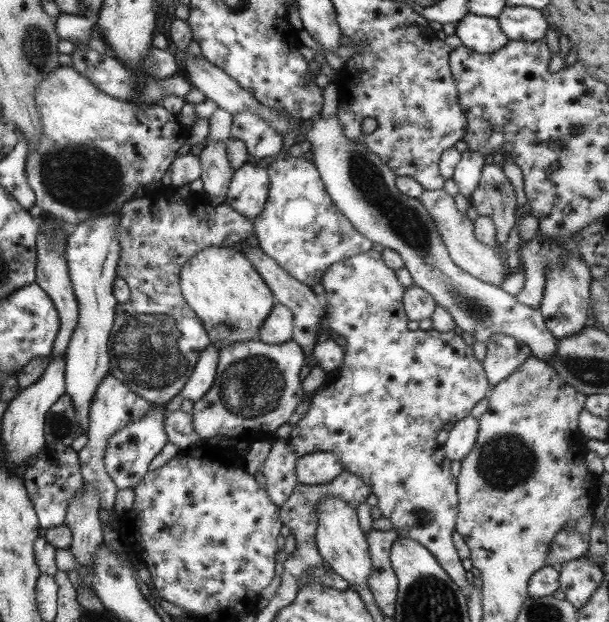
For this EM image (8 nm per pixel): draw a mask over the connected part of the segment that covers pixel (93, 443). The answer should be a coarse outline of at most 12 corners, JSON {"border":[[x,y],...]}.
{"border":[[110,374],[97,384],[87,441],[77,452],[84,483],[112,509],[117,488],[105,471],[108,439],[155,405]]}

